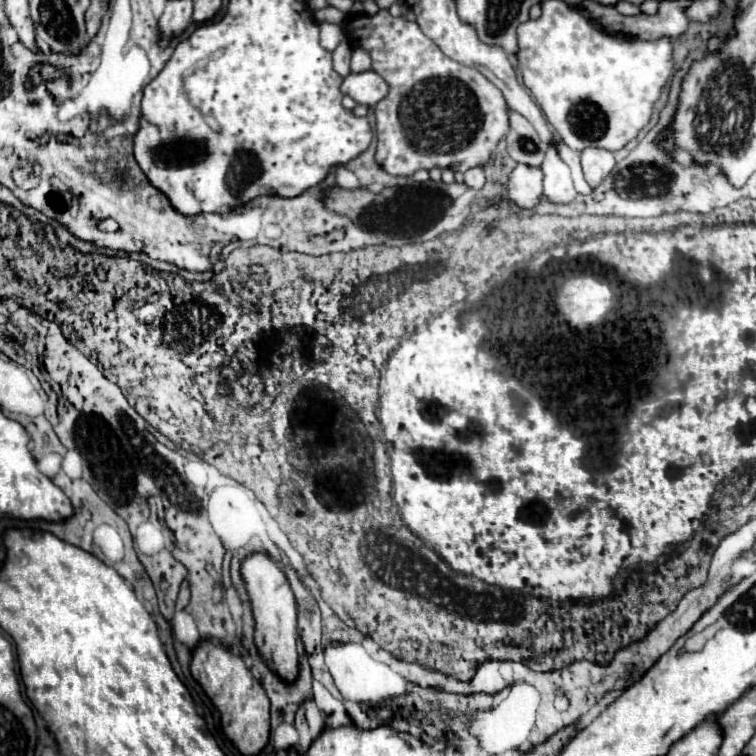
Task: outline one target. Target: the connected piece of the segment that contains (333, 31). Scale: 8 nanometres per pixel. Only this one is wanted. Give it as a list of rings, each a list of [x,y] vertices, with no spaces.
[[[321,23],[321,47],[327,51],[335,51],[339,41],[343,39],[343,27],[333,23]]]

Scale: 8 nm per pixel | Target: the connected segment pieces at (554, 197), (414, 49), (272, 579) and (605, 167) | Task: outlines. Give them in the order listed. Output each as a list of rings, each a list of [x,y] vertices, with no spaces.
[[[549,145],[545,161],[541,165],[541,171],[545,175],[543,179],[543,195],[553,203],[569,203],[575,199],[577,191],[573,187],[571,171],[565,161],[561,161],[559,151],[555,145]]]
[[[381,9],[375,17],[369,15],[357,17],[355,31],[357,31],[355,45],[363,47],[371,55],[373,71],[379,73],[389,85],[389,95],[375,105],[375,117],[377,117],[375,159],[389,175],[411,175],[417,169],[431,169],[431,167],[441,167],[441,169],[449,167],[453,171],[467,171],[473,165],[481,165],[481,161],[485,163],[489,161],[499,139],[507,133],[509,121],[507,121],[507,103],[501,97],[501,91],[487,77],[483,77],[473,67],[465,67],[449,59],[419,29],[415,21],[407,21],[405,17],[393,17],[387,9]]]
[[[253,553],[243,559],[241,577],[245,581],[253,617],[257,623],[255,643],[259,647],[259,653],[277,675],[281,675],[285,681],[293,681],[297,677],[297,665],[299,665],[299,653],[297,653],[299,631],[297,631],[295,595],[287,581],[287,575],[269,553]]]
[[[589,147],[581,153],[581,165],[583,165],[585,181],[591,187],[597,187],[615,167],[615,155],[601,147]]]

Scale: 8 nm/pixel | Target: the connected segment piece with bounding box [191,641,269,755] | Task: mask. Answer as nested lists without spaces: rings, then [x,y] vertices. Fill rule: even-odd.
[[[199,643],[193,649],[191,675],[219,709],[225,735],[243,755],[257,755],[269,743],[269,697],[263,685],[247,669],[241,655],[231,653],[221,643]]]

